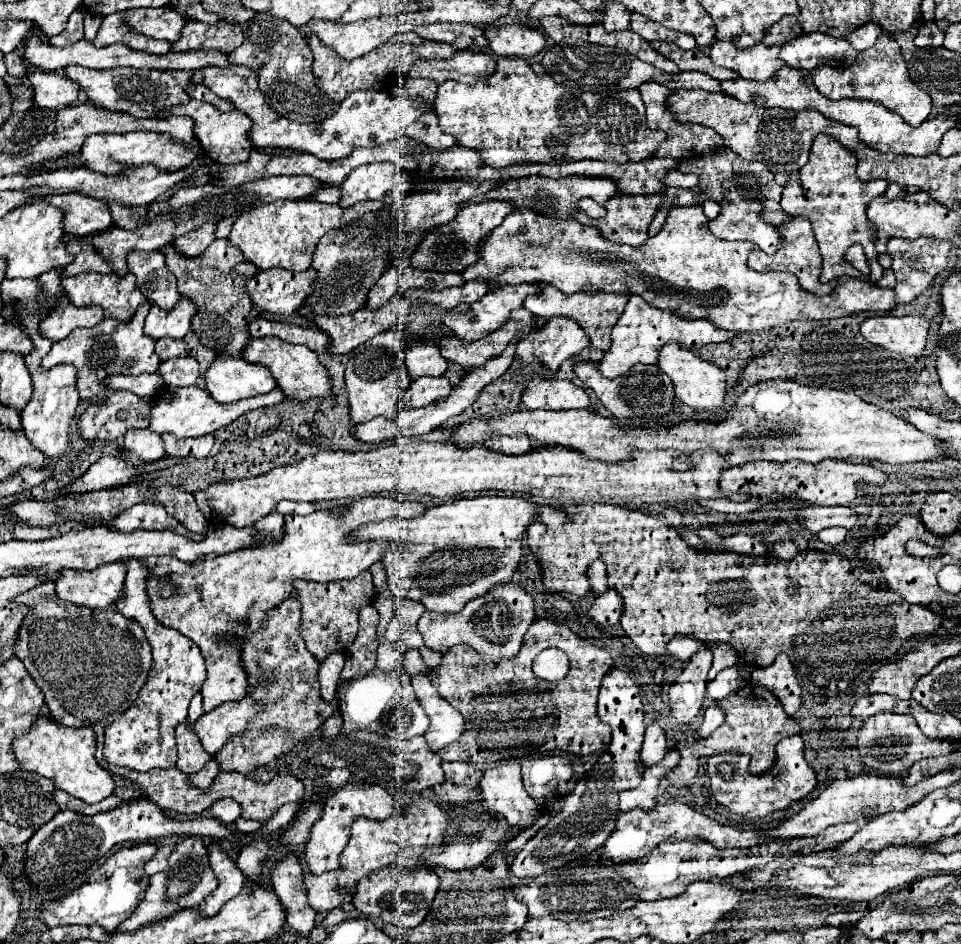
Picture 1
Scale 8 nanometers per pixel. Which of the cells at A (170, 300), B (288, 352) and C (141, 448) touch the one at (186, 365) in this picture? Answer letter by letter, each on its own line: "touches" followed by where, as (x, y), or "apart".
A: apart
B: apart
C: apart

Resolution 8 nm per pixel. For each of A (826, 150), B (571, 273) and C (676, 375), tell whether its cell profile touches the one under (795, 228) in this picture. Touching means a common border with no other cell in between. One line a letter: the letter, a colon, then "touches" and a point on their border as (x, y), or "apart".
A: touches (817, 247)
B: touches (793, 275)
C: apart

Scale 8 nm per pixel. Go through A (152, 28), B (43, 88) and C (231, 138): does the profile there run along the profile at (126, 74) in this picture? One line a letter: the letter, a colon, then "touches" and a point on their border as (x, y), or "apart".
A: apart
B: touches (73, 81)
C: touches (170, 107)

